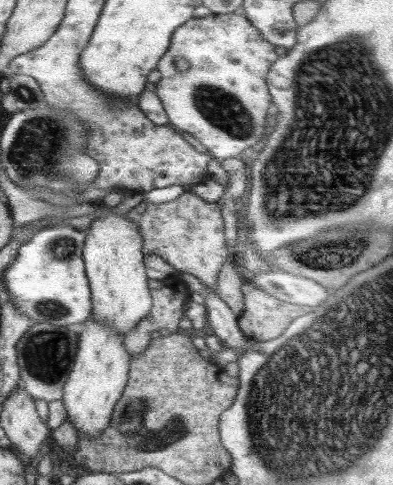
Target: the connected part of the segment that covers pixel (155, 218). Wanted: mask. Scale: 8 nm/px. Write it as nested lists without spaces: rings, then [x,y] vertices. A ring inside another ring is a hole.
[[[187,190],[177,199],[163,203],[141,202],[126,213],[143,235],[143,255],[159,255],[168,261],[177,274],[193,274],[209,290],[217,293],[219,270],[232,259],[233,251],[226,241],[226,228],[216,203],[209,203]]]

